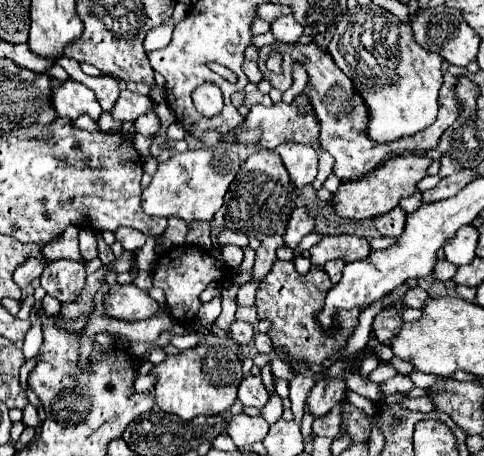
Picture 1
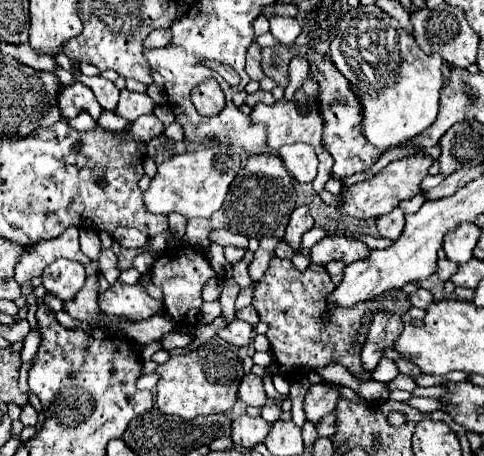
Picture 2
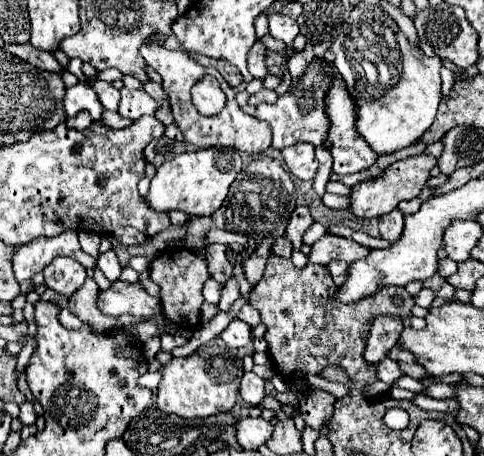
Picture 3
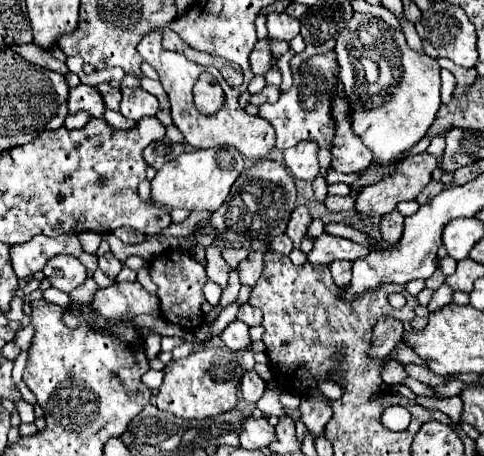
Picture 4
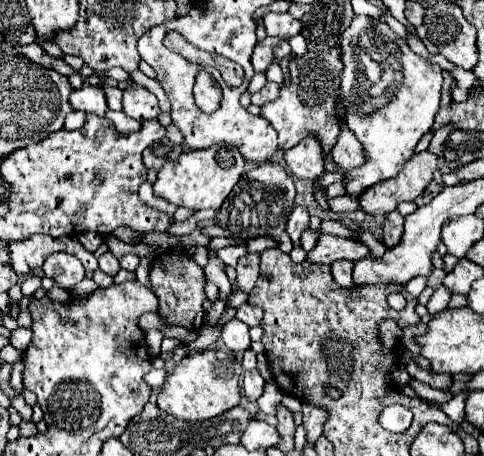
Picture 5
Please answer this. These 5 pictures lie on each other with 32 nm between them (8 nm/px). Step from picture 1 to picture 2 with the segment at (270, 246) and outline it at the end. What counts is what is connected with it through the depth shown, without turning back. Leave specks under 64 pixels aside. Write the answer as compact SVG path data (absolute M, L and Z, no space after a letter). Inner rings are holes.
M262 238L260 240L260 248L254 252L254 258L248 266L248 274L254 284L258 284L258 280L262 280L262 276L268 268L268 260L274 256L274 248L278 242L280 242L280 238Z

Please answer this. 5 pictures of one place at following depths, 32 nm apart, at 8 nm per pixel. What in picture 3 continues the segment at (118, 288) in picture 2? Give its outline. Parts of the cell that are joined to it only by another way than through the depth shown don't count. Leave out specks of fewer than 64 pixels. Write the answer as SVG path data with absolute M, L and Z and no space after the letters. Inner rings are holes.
M116 280L108 290L98 292L96 300L98 308L102 314L108 316L122 316L122 314L132 314L132 316L158 316L162 312L160 300L150 296L140 282L120 282Z

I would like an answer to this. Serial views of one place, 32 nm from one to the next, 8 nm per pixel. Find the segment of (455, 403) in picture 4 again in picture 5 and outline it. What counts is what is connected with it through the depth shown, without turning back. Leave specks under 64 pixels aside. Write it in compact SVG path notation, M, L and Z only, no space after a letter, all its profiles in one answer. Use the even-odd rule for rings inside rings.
M468 388L466 390L462 390L460 394L456 394L448 404L444 404L444 406L440 406L456 424L462 424L464 422L464 406L466 406L466 392L468 392Z

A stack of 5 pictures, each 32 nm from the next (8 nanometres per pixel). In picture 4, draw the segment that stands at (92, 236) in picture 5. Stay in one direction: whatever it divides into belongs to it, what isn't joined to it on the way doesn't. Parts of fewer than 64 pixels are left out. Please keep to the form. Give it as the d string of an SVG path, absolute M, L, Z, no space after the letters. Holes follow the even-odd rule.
M80 232L78 238L80 238L80 244L86 248L86 252L90 252L90 254L96 254L96 250L102 242L102 236L98 232Z

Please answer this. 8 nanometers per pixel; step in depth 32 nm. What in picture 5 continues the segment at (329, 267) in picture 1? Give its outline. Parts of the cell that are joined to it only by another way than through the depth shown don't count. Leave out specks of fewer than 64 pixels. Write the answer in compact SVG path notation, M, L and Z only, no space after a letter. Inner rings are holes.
M340 260L340 262L334 262L330 268L332 268L334 280L336 280L342 288L352 288L352 286L354 286L354 280L352 280L352 268L354 268L354 262Z

